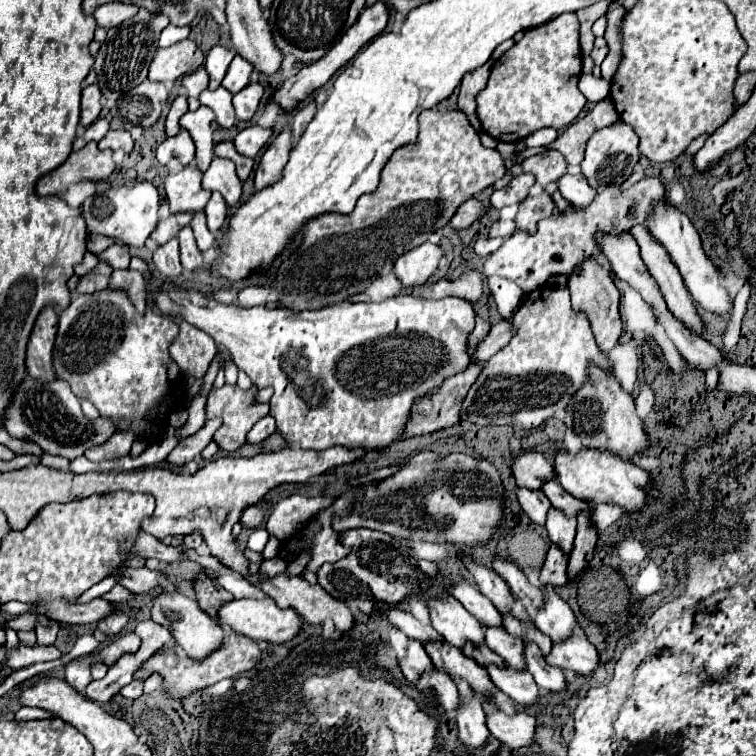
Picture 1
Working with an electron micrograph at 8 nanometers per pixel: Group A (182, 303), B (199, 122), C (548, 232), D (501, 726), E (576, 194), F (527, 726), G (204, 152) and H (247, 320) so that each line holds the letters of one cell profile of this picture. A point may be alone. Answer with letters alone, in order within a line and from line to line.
A H
B G
C
D F
E

